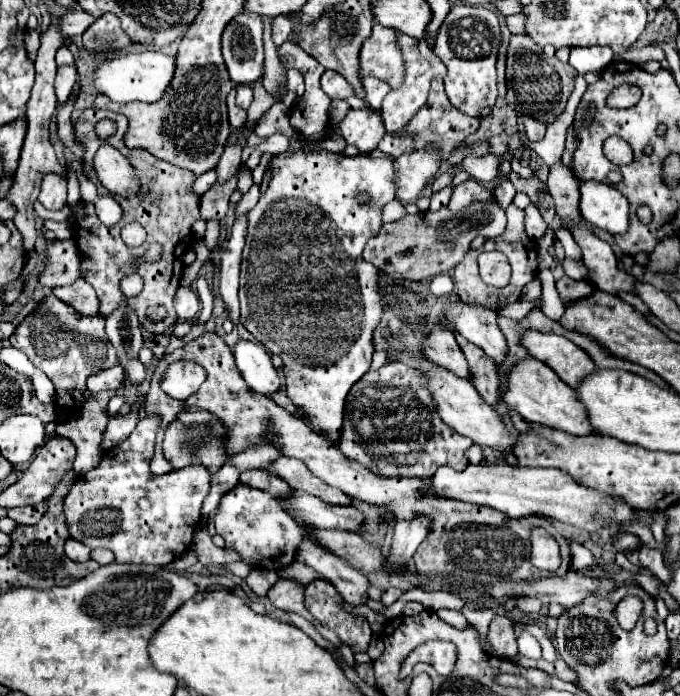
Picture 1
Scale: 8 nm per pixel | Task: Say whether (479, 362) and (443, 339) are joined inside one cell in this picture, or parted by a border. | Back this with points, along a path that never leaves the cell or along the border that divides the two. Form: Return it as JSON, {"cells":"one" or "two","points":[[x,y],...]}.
{"cells":"two","points":[[455,333],[456,342],[462,349],[468,361],[469,369],[472,371],[473,383]]}

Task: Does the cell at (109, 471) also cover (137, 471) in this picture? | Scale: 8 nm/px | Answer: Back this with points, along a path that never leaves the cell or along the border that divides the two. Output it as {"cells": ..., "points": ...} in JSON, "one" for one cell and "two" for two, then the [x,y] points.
{"cells":"one","points":[[134,464]]}

